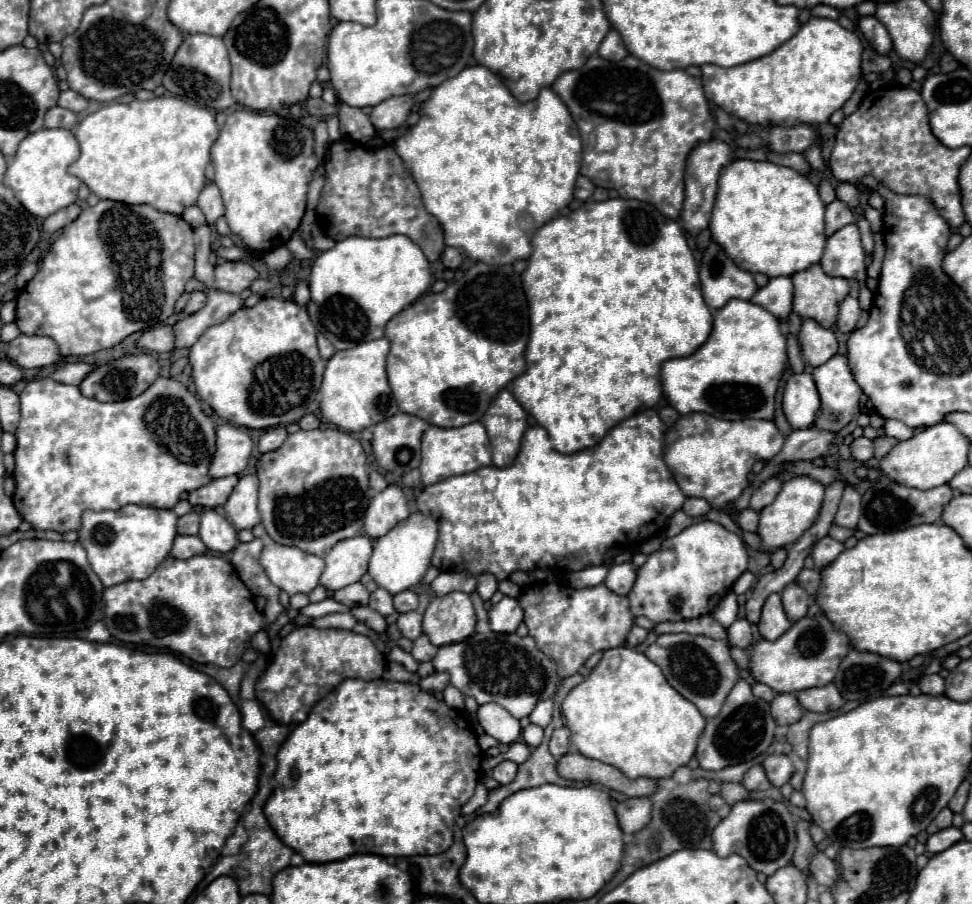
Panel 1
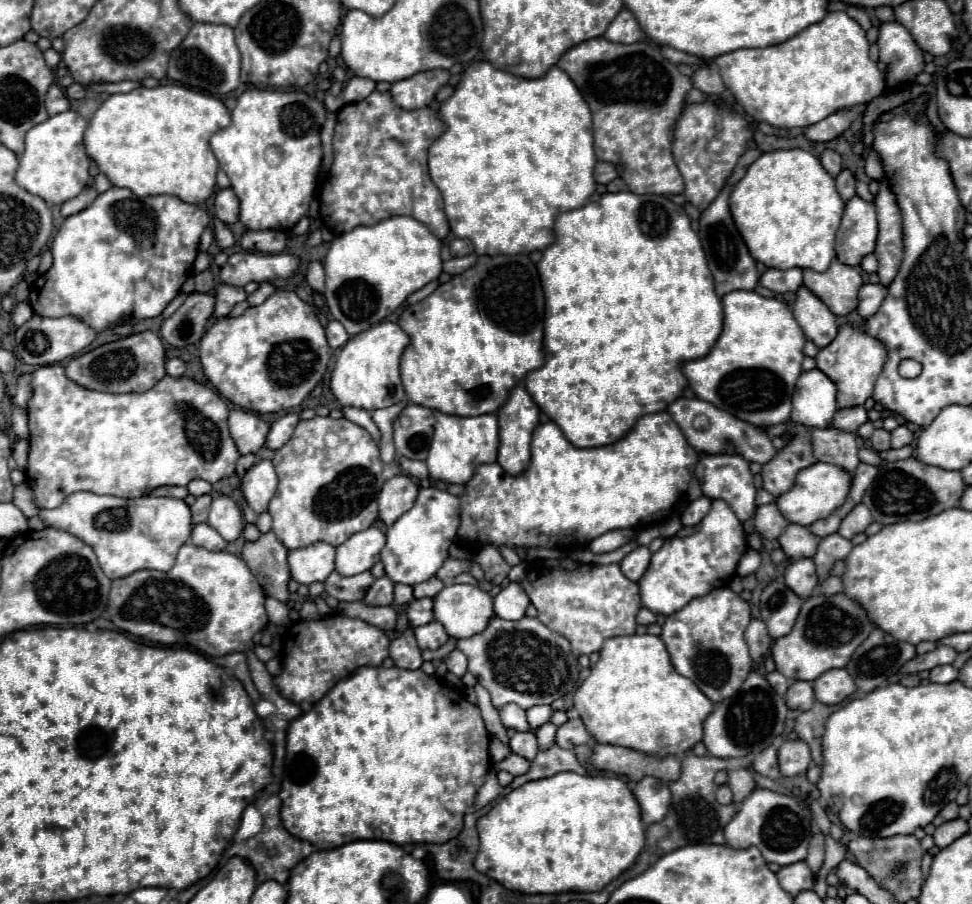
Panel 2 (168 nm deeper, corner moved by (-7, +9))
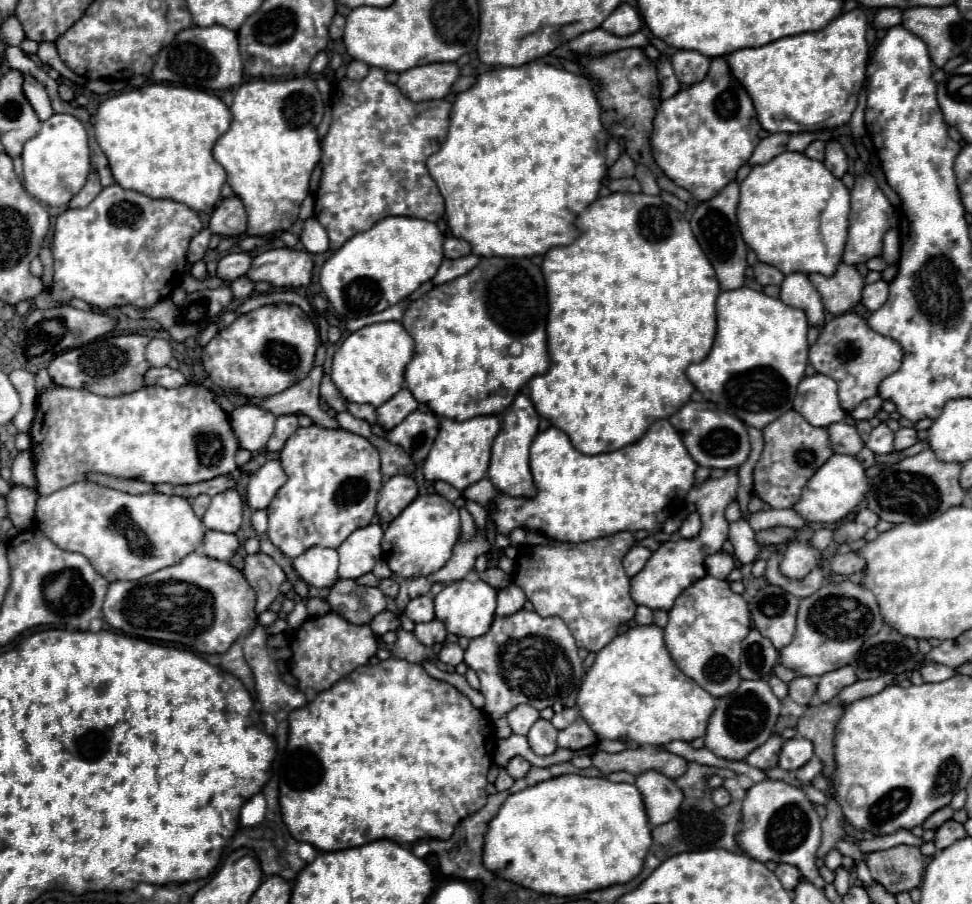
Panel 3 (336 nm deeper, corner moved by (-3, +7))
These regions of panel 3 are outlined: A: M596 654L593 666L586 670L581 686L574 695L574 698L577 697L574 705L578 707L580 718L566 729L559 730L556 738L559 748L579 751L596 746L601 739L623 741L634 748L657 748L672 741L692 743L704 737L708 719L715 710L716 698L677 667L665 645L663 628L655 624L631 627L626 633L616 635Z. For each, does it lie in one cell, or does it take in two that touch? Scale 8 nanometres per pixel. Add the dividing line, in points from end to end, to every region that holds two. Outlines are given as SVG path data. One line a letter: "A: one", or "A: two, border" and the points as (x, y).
A: two, border (580, 718), (586, 722), (600, 739)

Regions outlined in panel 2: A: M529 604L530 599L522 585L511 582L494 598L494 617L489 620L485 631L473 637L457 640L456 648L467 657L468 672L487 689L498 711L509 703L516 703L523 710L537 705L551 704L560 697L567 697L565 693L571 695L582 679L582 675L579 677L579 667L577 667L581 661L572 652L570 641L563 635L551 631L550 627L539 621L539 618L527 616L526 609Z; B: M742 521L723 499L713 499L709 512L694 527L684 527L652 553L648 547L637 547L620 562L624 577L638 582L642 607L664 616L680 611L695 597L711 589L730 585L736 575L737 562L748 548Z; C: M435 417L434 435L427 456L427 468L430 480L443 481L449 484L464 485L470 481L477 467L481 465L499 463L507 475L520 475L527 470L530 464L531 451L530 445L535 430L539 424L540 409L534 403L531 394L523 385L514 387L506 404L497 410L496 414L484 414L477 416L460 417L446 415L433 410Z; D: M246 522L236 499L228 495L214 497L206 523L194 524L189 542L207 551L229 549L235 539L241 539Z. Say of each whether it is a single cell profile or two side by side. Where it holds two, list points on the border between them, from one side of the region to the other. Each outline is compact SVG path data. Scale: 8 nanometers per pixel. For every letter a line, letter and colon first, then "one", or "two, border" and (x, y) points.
A: two, border (526, 614), (515, 620), (494, 616)
B: two, border (652, 554), (646, 568), (638, 582)
C: two, border (496, 413), (499, 439), (496, 462)
D: two, border (206, 523), (218, 533), (229, 544)

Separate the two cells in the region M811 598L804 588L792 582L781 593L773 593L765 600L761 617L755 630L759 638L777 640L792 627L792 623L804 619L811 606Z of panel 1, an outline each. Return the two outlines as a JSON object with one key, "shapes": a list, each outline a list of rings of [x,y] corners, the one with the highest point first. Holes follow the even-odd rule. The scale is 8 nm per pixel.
{"shapes":[[[[796,581],[788,584],[784,591],[781,591],[783,610],[790,623],[804,619],[812,601],[813,598],[804,591],[804,588],[796,584]]],[[[781,593],[770,594],[765,600],[760,620],[755,627],[757,634],[760,630],[759,638],[771,641],[777,640],[791,627],[792,623],[790,623],[783,610]]]]}

